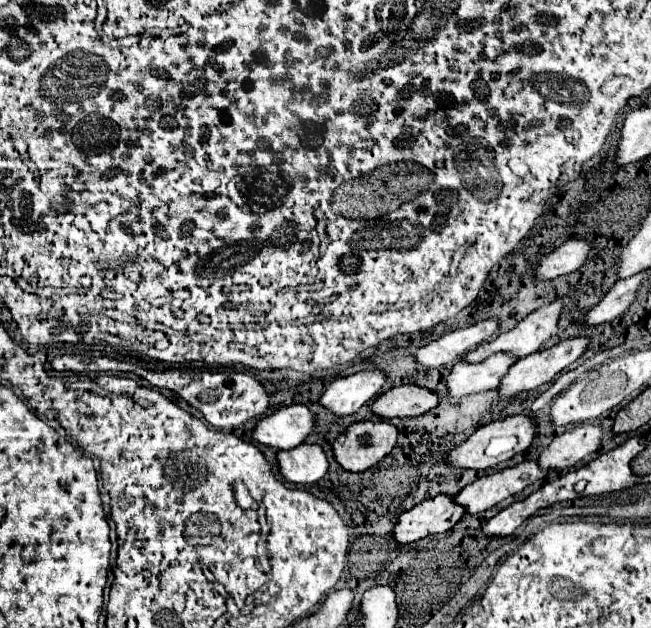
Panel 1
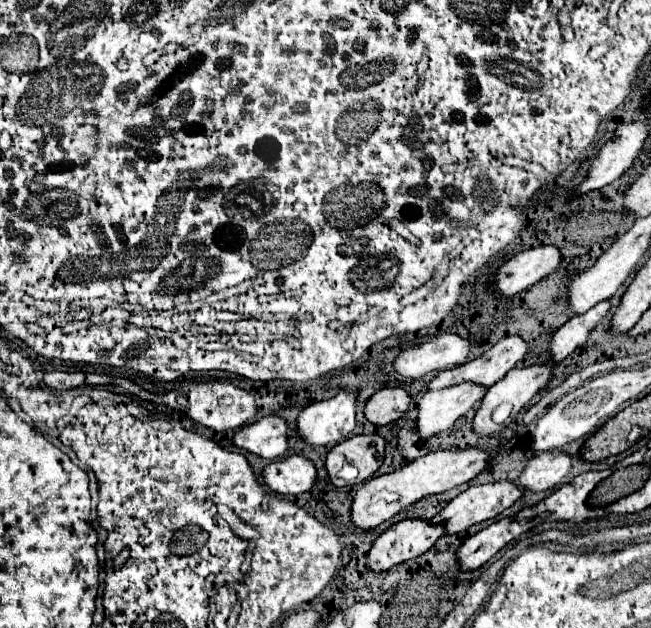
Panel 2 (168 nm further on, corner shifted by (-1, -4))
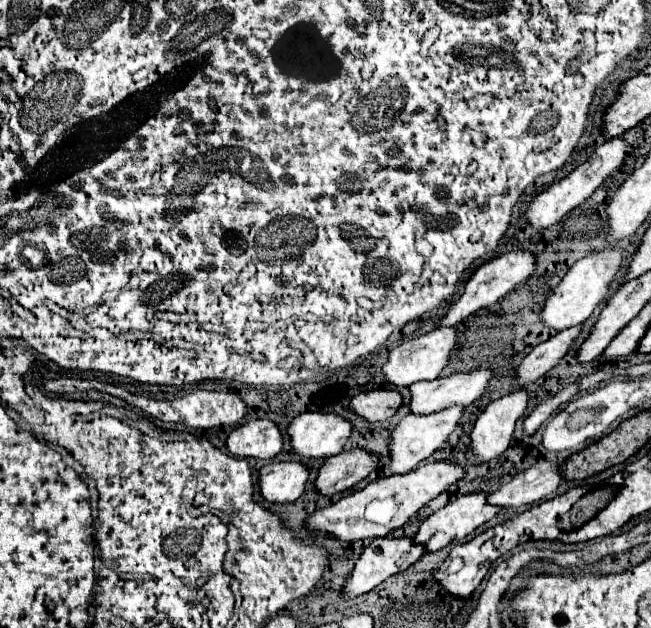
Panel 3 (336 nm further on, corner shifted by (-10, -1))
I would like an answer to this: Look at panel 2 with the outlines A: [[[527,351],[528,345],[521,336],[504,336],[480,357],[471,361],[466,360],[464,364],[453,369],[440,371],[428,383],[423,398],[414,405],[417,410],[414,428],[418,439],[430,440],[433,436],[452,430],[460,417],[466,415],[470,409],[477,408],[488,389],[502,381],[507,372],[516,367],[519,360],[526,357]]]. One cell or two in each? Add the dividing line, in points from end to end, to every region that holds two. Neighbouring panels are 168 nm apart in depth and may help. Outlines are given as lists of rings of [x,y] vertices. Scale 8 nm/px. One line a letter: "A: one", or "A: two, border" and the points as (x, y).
A: two, border (487, 389), (479, 384), (460, 382), (427, 392)

